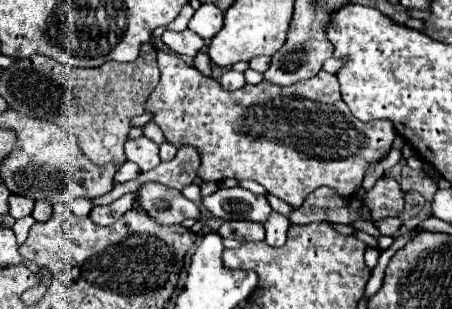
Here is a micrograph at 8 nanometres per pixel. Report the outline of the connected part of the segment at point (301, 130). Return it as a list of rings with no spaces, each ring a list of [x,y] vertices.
[[[157,49],[157,61],[159,61],[159,67],[163,67],[163,73],[161,73],[159,85],[155,87],[155,91],[153,91],[153,93],[149,95],[149,99],[147,99],[145,109],[155,113],[155,119],[153,119],[153,121],[163,129],[167,141],[171,141],[171,143],[177,145],[177,147],[179,147],[179,145],[195,145],[195,147],[199,149],[199,153],[201,153],[201,167],[199,167],[199,173],[197,173],[197,175],[199,175],[203,181],[215,181],[215,183],[219,183],[219,181],[229,179],[229,177],[235,177],[235,179],[253,179],[253,181],[261,183],[269,193],[273,193],[275,197],[283,199],[285,203],[289,203],[289,205],[293,205],[293,207],[301,207],[303,201],[305,201],[305,197],[307,197],[309,193],[313,193],[315,189],[319,189],[319,187],[329,187],[329,189],[333,189],[339,197],[351,199],[351,197],[355,195],[357,187],[363,183],[363,179],[365,179],[365,175],[367,175],[367,167],[379,163],[379,161],[385,159],[385,157],[389,155],[389,151],[391,151],[393,137],[395,137],[393,123],[391,123],[391,121],[385,121],[385,119],[381,119],[381,121],[369,121],[369,123],[357,121],[357,119],[353,117],[353,113],[349,113],[349,107],[347,107],[347,105],[343,103],[343,99],[341,99],[337,77],[331,75],[331,73],[327,73],[327,71],[319,71],[313,79],[309,79],[309,81],[299,81],[299,83],[289,85],[289,87],[279,87],[279,85],[271,85],[271,83],[263,81],[263,83],[259,83],[259,85],[245,85],[245,87],[241,87],[241,89],[237,89],[237,91],[225,91],[213,77],[201,75],[195,67],[187,65],[181,57],[173,57],[173,55],[167,55],[167,53],[163,53],[163,51]]]

